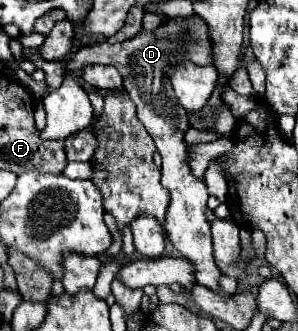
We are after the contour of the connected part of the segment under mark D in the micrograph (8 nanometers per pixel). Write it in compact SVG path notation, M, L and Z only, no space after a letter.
M198 16L172 18L168 24L160 26L156 32L140 32L136 38L120 42L120 44L102 42L98 46L80 48L76 54L66 58L66 70L76 70L88 64L110 64L118 68L118 72L124 78L124 90L136 104L138 120L148 130L148 134L152 136L162 156L162 168L160 168L162 180L160 182L170 192L170 204L164 216L164 232L174 244L174 248L196 264L198 284L226 296L226 292L218 286L218 278L222 274L214 262L210 224L204 214L208 190L206 190L204 180L196 178L188 166L188 146L184 142L184 134L190 128L188 112L182 110L182 106L178 106L174 98L174 90L170 86L172 68L186 58L196 64L214 64L208 26Z

